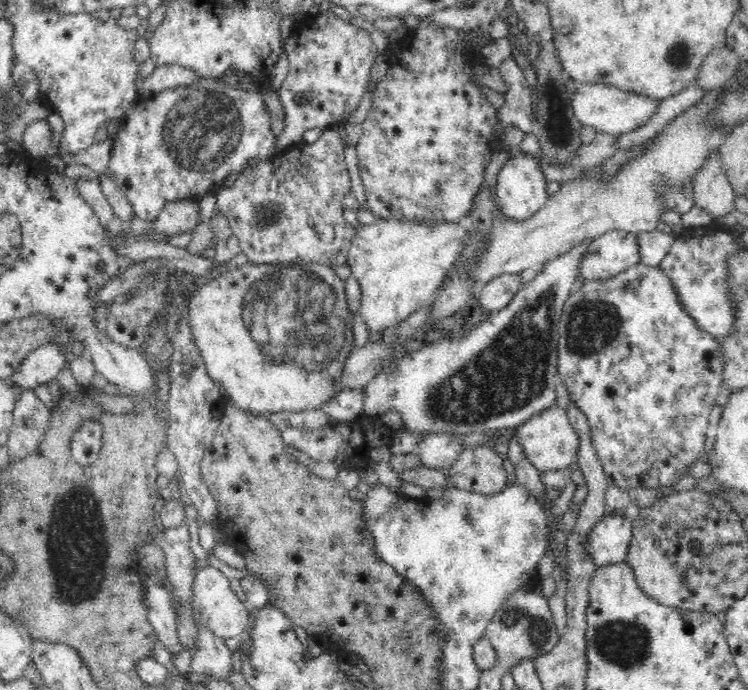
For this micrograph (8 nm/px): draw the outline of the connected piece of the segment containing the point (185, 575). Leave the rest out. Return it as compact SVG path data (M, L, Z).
M185 520L176 528L168 528L156 533L148 533L151 543L160 546L166 556L166 574L175 600L179 604L189 604L194 582L195 556L191 549L189 521Z

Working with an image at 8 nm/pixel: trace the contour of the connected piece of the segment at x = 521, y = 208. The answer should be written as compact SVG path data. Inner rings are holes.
M518 152L512 155L506 164L500 168L495 186L495 198L497 199L498 209L506 218L522 222L530 216L534 216L544 203L549 199L544 173L539 167L539 160L535 156Z

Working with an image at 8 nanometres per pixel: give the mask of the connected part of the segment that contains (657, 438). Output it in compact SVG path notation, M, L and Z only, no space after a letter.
M640 262L606 281L586 281L582 288L574 290L564 304L562 320L558 322L558 334L560 335L558 338L558 374L561 383L568 391L569 399L580 407L588 419L592 445L600 457L600 463L604 466L608 484L624 489L637 486L644 488L668 486L670 488L678 484L688 466L696 460L701 460L705 453L703 446L706 442L709 416L716 405L716 398L720 394L720 383L723 379L724 358L716 336L696 327L694 319L682 307L682 301L676 289L672 287L672 282L659 266L653 267Z

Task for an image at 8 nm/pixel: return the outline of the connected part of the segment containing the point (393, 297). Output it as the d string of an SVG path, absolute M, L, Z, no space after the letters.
M377 220L372 224L361 225L357 230L347 256L347 264L351 268L351 276L360 283L362 304L360 318L366 323L373 338L398 326L411 314L424 308L434 298L434 294L444 282L446 273L461 257L469 239L469 229L462 222L438 222L438 224L422 224L417 220Z

